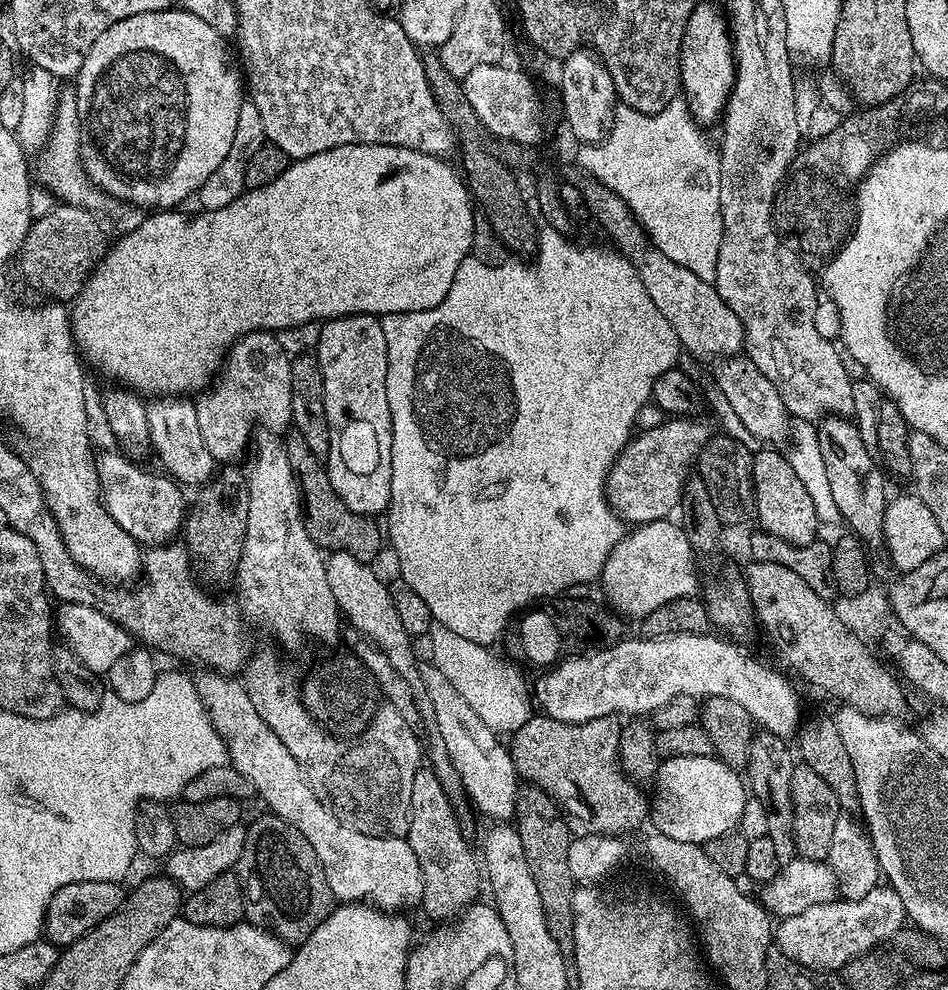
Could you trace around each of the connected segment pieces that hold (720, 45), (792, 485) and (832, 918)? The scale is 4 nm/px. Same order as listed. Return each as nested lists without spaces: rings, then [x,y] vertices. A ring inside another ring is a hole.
[[[697,3],[696,9],[690,14],[688,25],[684,31],[684,47],[686,63],[680,73],[680,83],[683,95],[686,97],[688,109],[697,121],[712,120],[721,115],[722,96],[720,87],[724,80],[716,76],[719,72],[731,73],[734,68],[733,49],[730,47],[730,24],[724,16],[712,4]]]
[[[764,450],[768,452],[756,452],[752,457],[752,486],[754,489],[754,516],[760,519],[759,527],[779,540],[785,540],[791,544],[811,544],[817,539],[818,519],[816,516],[814,502],[810,500],[810,495],[806,494],[806,489],[802,486],[802,481],[794,474],[789,457],[780,450]]]
[[[878,886],[874,890],[870,890],[870,894],[866,894],[866,898],[857,900],[837,898],[831,900],[829,904],[810,906],[810,910],[802,910],[802,914],[783,917],[775,925],[774,944],[782,954],[786,954],[786,958],[798,962],[801,968],[813,968],[815,972],[832,974],[843,968],[846,962],[891,941],[905,927],[903,924],[906,924],[906,917],[902,898],[898,898],[898,894],[893,888]]]

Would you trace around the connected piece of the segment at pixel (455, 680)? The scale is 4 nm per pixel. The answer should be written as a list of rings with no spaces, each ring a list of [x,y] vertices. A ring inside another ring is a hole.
[[[433,623],[426,634],[428,638],[436,638],[436,642],[428,646],[432,651],[431,664],[446,674],[446,682],[450,682],[450,686],[460,689],[462,698],[470,702],[470,707],[477,712],[478,718],[482,718],[482,722],[486,722],[486,726],[490,726],[497,734],[511,734],[534,715],[530,684],[524,681],[523,674],[514,665],[499,660],[493,649],[485,650],[470,638],[460,638],[454,634],[454,630],[446,630],[438,623]]]

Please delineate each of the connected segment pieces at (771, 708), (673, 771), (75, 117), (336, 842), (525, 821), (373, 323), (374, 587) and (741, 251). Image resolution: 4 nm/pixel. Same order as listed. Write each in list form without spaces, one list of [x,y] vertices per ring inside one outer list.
[[[674,634],[673,636],[660,636],[657,638],[657,640],[649,640],[647,638],[639,638],[640,640],[620,640],[617,639],[615,642],[613,642],[611,645],[609,645],[608,648],[602,648],[602,647],[593,647],[591,650],[583,651],[577,655],[570,655],[565,659],[560,660],[559,663],[557,663],[555,666],[549,667],[547,671],[545,671],[543,674],[545,674],[544,677],[541,678],[540,681],[537,682],[537,684],[534,684],[534,700],[535,703],[538,705],[539,711],[543,713],[545,716],[549,716],[550,718],[554,718],[555,720],[561,720],[562,722],[566,722],[567,724],[581,724],[582,722],[588,722],[590,720],[593,720],[594,718],[602,718],[603,716],[615,716],[619,717],[621,715],[620,712],[625,712],[625,717],[628,718],[640,718],[643,717],[645,714],[651,714],[653,712],[658,711],[662,706],[666,706],[666,702],[670,702],[674,698],[678,696],[695,696],[697,698],[707,698],[710,696],[718,696],[720,698],[731,698],[733,702],[738,702],[738,706],[742,706],[742,710],[746,710],[746,714],[750,714],[750,718],[752,721],[754,721],[763,731],[765,732],[772,732],[776,736],[782,736],[785,738],[792,738],[797,735],[798,729],[802,723],[802,715],[800,716],[800,696],[798,693],[796,693],[796,688],[794,685],[791,684],[790,681],[787,680],[786,677],[783,676],[780,672],[775,672],[772,668],[767,668],[766,665],[763,664],[760,660],[755,660],[752,656],[747,656],[746,653],[743,652],[742,649],[739,648],[739,643],[733,642],[731,639],[725,638],[723,635],[720,636],[712,636],[713,634]]]
[[[717,755],[667,757],[656,770],[655,784],[650,820],[656,823],[655,831],[661,836],[703,846],[710,838],[718,838],[739,825],[746,784],[741,773]]]
[[[66,90],[59,93],[56,106],[55,119],[52,122],[51,136],[48,137],[46,153],[48,160],[52,163],[52,180],[48,188],[57,192],[59,198],[65,205],[73,204],[89,211],[94,219],[100,223],[101,230],[107,234],[123,234],[138,230],[138,226],[144,220],[145,213],[141,209],[125,204],[122,200],[116,200],[110,194],[106,194],[97,184],[89,180],[84,172],[84,163],[80,161],[80,145],[82,143],[82,108],[78,105],[78,97],[75,91]]]
[[[200,670],[194,676],[198,694],[204,700],[209,717],[213,722],[218,734],[224,739],[228,749],[228,760],[232,767],[238,769],[246,778],[250,778],[253,793],[257,797],[268,803],[269,813],[281,816],[290,826],[294,826],[314,846],[314,854],[318,854],[318,862],[326,874],[326,882],[330,882],[330,890],[333,897],[340,902],[359,902],[371,904],[373,908],[381,909],[389,914],[399,913],[400,908],[412,908],[419,905],[422,901],[422,890],[424,889],[424,875],[420,869],[418,858],[414,850],[403,836],[371,836],[362,834],[358,830],[348,827],[342,823],[326,805],[314,794],[314,790],[308,785],[304,771],[294,762],[290,750],[262,722],[258,710],[254,710],[254,702],[250,698],[247,687],[240,684],[231,675],[214,672],[211,670]]]
[[[524,784],[516,799],[514,827],[522,838],[522,850],[526,850],[526,866],[530,866],[530,874],[534,874],[550,935],[554,937],[554,942],[558,942],[558,950],[562,950],[565,958],[575,957],[572,903],[578,885],[570,874],[570,842],[574,837],[568,829],[568,817],[560,811],[550,794],[533,784]]]
[[[353,314],[333,318],[323,327],[318,332],[318,359],[324,375],[324,417],[328,420],[328,477],[350,510],[375,517],[392,503],[392,414],[386,398],[384,325],[375,315]]]
[[[332,552],[326,563],[330,590],[334,590],[336,605],[346,617],[347,623],[358,629],[367,640],[373,640],[384,651],[386,658],[390,658],[390,666],[394,666],[394,670],[398,670],[404,680],[415,681],[418,676],[418,659],[416,660],[416,652],[412,649],[414,637],[406,630],[406,626],[402,626],[398,610],[394,610],[389,585],[384,585],[376,577],[372,566],[345,552]]]
[[[733,182],[721,187],[720,202],[728,244],[720,242],[724,256],[718,254],[716,269],[720,272],[720,285],[715,288],[724,288],[722,299],[736,296],[736,304],[740,304],[736,315],[744,312],[741,320],[748,316],[742,322],[744,330],[746,336],[756,336],[756,340],[746,340],[746,344],[756,344],[756,348],[746,348],[747,359],[753,360],[773,383],[784,384],[788,396],[780,397],[795,419],[816,422],[828,415],[851,417],[853,377],[848,376],[845,357],[836,353],[837,345],[832,340],[824,344],[828,336],[820,340],[823,331],[818,336],[818,332],[812,332],[812,325],[818,320],[808,320],[808,308],[818,308],[816,284],[803,268],[797,249],[784,248],[780,241],[772,225],[774,204],[764,200],[760,192],[744,192],[744,188],[737,188]]]

